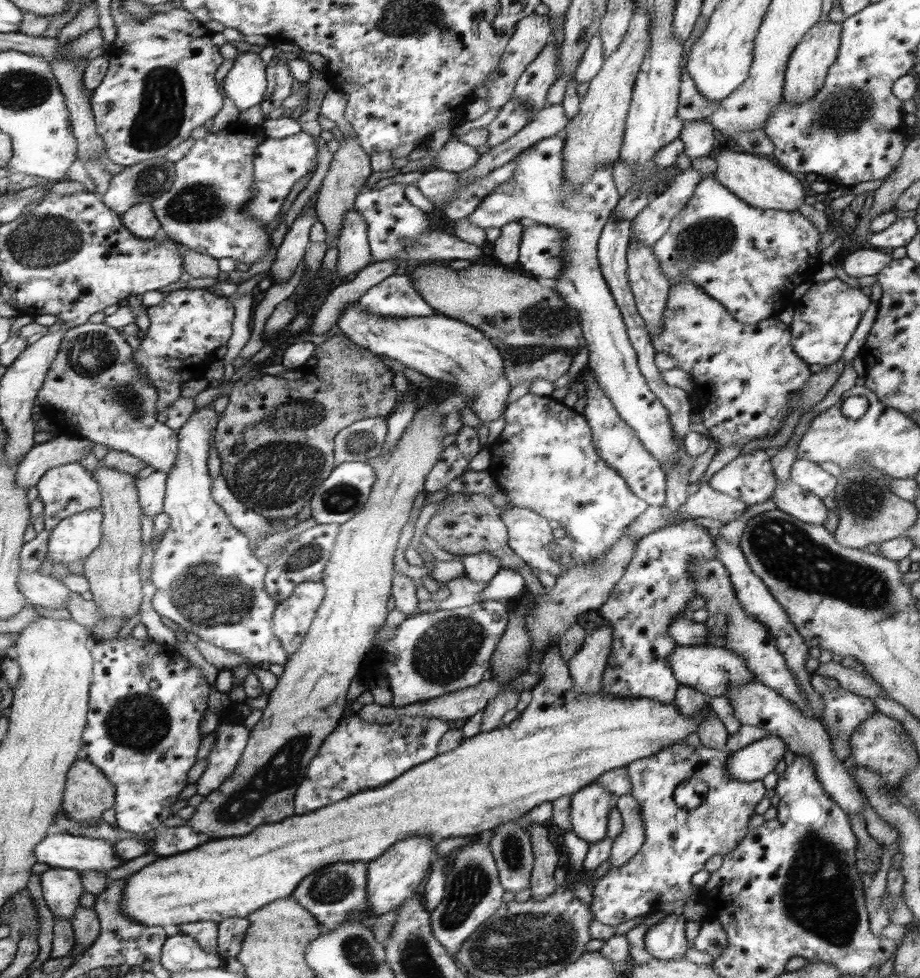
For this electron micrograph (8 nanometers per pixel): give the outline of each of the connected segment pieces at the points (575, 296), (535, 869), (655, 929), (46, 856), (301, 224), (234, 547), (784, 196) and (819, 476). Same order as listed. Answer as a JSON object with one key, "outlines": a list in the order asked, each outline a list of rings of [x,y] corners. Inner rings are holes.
{"outlines":[[[[556,135],[518,153],[518,156],[513,158],[514,176],[486,195],[485,200],[482,200],[482,204],[468,219],[472,225],[484,230],[520,221],[563,230],[563,272],[554,278],[554,290],[566,301],[566,306],[578,312],[578,324],[589,350],[586,369],[592,370],[597,376],[600,386],[618,411],[622,423],[635,430],[644,449],[658,460],[661,466],[677,466],[685,452],[683,443],[677,437],[668,409],[650,390],[640,372],[635,348],[630,342],[621,312],[601,273],[598,260],[601,230],[610,223],[612,212],[622,198],[614,185],[614,162],[601,166],[588,183],[580,187],[568,187],[562,173],[564,141],[563,135]]],[[[532,823],[526,829],[531,839],[532,854],[534,855],[529,887],[531,896],[536,900],[545,899],[558,887],[554,879],[554,870],[558,868],[558,850],[548,837],[548,830],[542,823]]],[[[682,912],[668,915],[651,926],[645,935],[648,952],[657,959],[679,959],[684,957],[688,946],[685,934],[686,917]]],[[[70,833],[46,836],[35,847],[35,857],[37,862],[50,867],[72,869],[79,873],[97,870],[106,874],[127,862],[116,856],[115,843]]],[[[312,206],[304,214],[300,214],[287,230],[282,246],[277,249],[277,258],[269,271],[274,284],[284,284],[294,274],[296,266],[303,260],[306,248],[311,242],[310,229],[316,220],[316,210]]],[[[208,404],[196,408],[178,431],[178,460],[167,474],[163,500],[163,512],[170,517],[170,524],[160,545],[154,548],[151,580],[156,592],[152,603],[158,614],[180,625],[191,638],[199,638],[228,652],[236,652],[238,656],[244,657],[248,667],[252,664],[261,668],[274,664],[284,665],[289,657],[273,633],[273,612],[277,602],[264,584],[264,574],[269,572],[268,566],[264,566],[252,554],[251,542],[248,542],[245,533],[232,523],[229,513],[212,495],[213,482],[207,462],[210,456],[210,435],[216,430],[217,421],[214,405]]],[[[725,148],[714,160],[718,163],[718,169],[711,175],[712,178],[716,178],[722,186],[753,208],[792,212],[810,200],[804,192],[804,184],[780,167],[771,157],[760,157]]],[[[797,459],[791,465],[791,481],[820,499],[833,496],[837,478],[807,459]]]]}

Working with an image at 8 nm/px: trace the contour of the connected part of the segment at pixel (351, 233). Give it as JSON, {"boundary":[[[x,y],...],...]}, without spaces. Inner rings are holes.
{"boundary":[[[352,206],[342,222],[338,240],[337,280],[357,274],[367,264],[374,263],[367,238],[367,226],[362,214]]]}

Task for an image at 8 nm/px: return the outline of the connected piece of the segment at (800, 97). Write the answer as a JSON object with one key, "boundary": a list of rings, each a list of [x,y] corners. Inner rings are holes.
{"boundary":[[[818,21],[794,47],[787,60],[783,84],[783,98],[789,103],[799,103],[813,97],[824,84],[829,66],[834,64],[841,41],[841,23]]]}

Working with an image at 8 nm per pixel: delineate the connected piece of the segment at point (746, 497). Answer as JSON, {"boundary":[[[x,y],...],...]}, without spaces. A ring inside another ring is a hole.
{"boundary":[[[749,447],[714,473],[708,484],[752,506],[771,498],[776,479],[765,450]]]}

